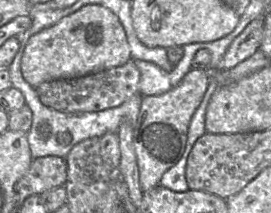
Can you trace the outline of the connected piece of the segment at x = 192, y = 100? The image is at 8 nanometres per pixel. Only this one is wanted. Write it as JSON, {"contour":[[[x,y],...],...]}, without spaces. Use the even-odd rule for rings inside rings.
{"contour":[[[191,69],[182,81],[161,95],[143,96],[134,126],[134,149],[139,169],[139,180],[145,193],[159,185],[163,174],[182,157],[193,114],[199,107],[210,82],[210,72]]]}

